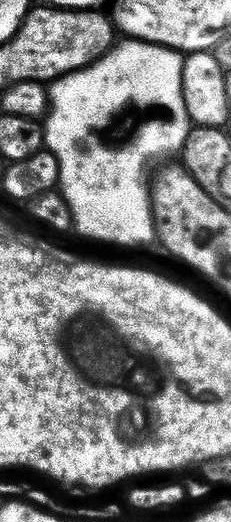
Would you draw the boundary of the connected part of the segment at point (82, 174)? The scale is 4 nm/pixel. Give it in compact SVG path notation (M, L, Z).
M129 39L126 43L117 43L115 47L108 50L99 60L82 68L78 72L72 72L69 76L61 76L50 88L50 111L46 117L46 148L55 156L60 163L59 187L64 188L62 199L70 209L70 218L80 218L80 200L150 200L149 193L140 185L140 163L144 160L144 155L151 148L176 148L183 149L188 135L193 130L192 119L188 116L186 102L182 94L182 70L184 69L185 57L181 53L175 52L171 46L163 43L146 44L140 39Z

